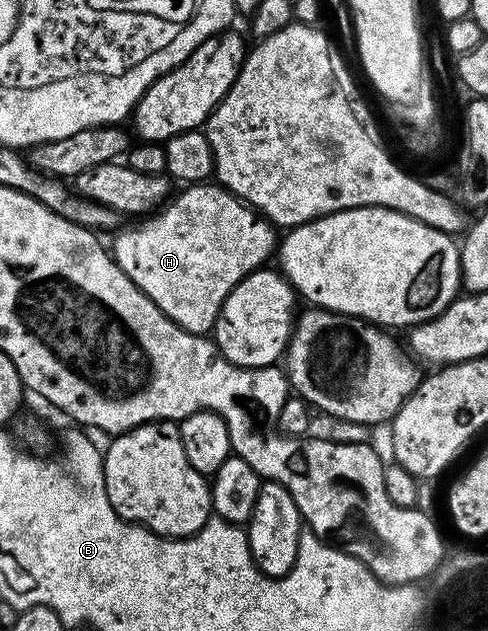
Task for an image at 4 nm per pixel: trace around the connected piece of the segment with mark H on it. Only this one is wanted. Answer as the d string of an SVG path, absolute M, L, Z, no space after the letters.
M201 182L183 189L171 197L170 202L165 203L155 214L148 214L139 221L137 228L128 228L115 233L116 241L110 244L112 259L116 261L116 265L132 279L134 286L138 286L138 290L142 290L142 294L146 294L146 298L150 298L154 302L154 306L158 306L158 310L162 310L169 316L179 328L185 328L187 332L197 334L208 334L216 327L216 319L220 313L220 307L224 304L225 298L230 294L230 290L234 290L234 286L238 286L238 282L244 276L249 276L251 272L257 271L261 266L267 265L268 255L275 253L278 248L278 232L273 225L269 224L263 216L254 208L248 207L244 201L240 200L233 192L226 191L215 182Z

